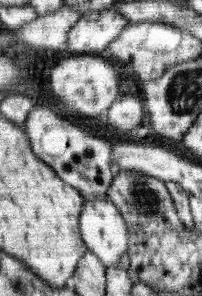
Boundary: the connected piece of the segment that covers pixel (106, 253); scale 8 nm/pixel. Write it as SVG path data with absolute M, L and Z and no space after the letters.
M109 198L85 202L80 215L80 232L88 250L95 254L106 268L118 267L121 258L128 254L130 248L128 224L120 209Z

